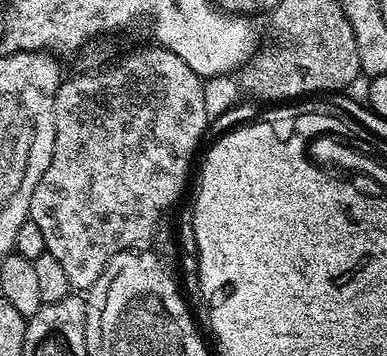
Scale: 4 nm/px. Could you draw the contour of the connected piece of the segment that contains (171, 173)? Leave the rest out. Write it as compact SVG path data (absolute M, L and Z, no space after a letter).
M151 44L145 50L132 50L125 58L117 60L113 66L104 66L93 74L80 74L77 78L65 77L61 81L56 99L54 100L54 152L50 156L50 168L42 172L42 180L38 180L38 188L34 188L34 196L30 196L28 216L31 222L38 224L42 236L46 239L46 252L62 264L66 272L66 280L70 280L73 291L87 292L90 287L102 276L108 261L124 250L138 250L149 245L152 233L160 222L160 217L175 204L188 182L188 173L193 173L192 157L196 154L196 145L200 142L204 130L209 129L210 113L208 102L204 99L205 79L198 75L182 60L182 56L174 56L166 47Z

